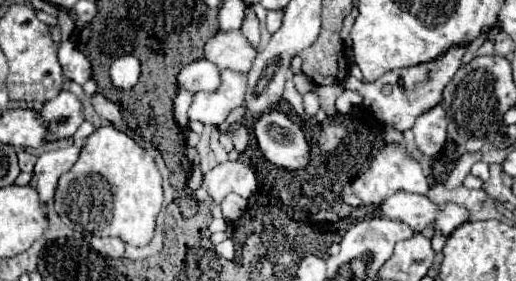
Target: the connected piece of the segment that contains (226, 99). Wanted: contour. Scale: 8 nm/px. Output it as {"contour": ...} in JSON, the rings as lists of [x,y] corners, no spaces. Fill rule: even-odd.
{"contour":[[[238,72],[236,80],[224,80],[218,92],[196,92],[188,110],[190,120],[198,120],[206,126],[220,126],[228,114],[244,104],[246,74]]]}

